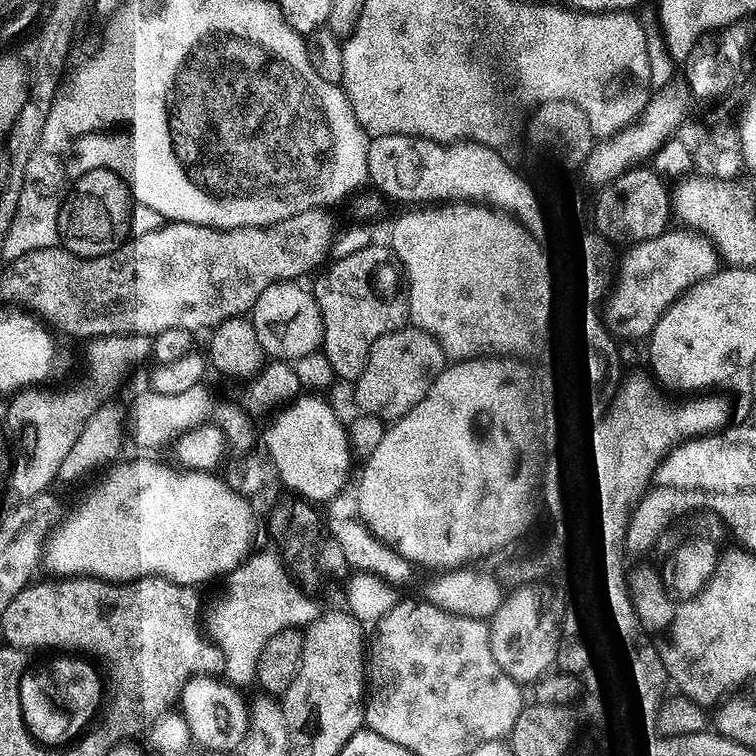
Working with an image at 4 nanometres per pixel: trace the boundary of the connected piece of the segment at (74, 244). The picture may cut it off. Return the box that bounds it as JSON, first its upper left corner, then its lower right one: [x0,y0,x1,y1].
[54,168,129,256]

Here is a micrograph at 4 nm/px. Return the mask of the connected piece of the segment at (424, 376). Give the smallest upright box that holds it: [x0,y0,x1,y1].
[354,326,446,422]

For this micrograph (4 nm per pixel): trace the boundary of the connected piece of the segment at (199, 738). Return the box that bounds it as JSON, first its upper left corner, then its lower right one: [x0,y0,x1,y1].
[178,674,246,753]

